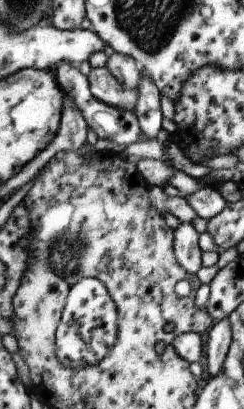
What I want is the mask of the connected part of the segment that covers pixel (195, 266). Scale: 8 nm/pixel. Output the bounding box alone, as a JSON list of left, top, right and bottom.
[173,222,202,274]

